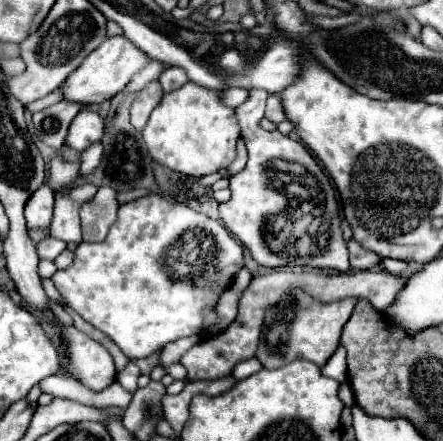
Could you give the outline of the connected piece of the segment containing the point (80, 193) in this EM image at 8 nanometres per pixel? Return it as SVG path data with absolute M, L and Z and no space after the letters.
M78 184L72 186L70 190L54 194L54 216L50 224L54 238L64 242L76 242L76 244L82 242L78 210L82 208L82 204L94 198L96 190L98 188L94 184Z

